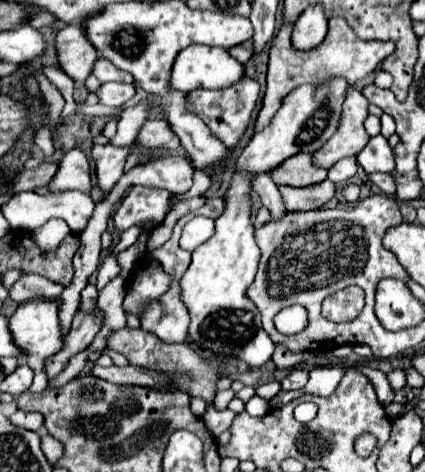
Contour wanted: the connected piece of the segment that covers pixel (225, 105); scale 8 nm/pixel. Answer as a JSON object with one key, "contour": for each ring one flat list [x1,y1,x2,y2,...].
{"contour":[[245,75,225,89,195,89,195,93,189,93,189,109,201,117,211,133,215,133,215,137,219,137,227,147,235,147,249,127,255,109,255,95,259,95,259,83]]}

